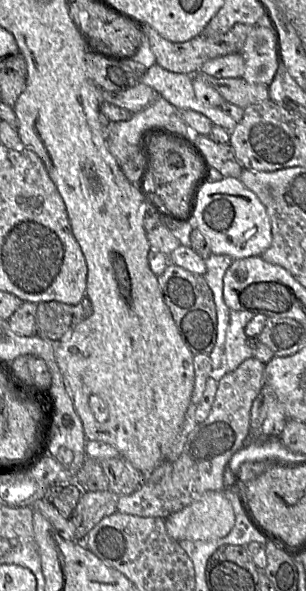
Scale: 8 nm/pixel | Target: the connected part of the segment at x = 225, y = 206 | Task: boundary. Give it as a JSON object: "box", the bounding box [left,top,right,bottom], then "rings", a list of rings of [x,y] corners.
{"box":[193,177,272,260],"rings":[[[225,177],[205,184],[198,196],[193,224],[206,237],[213,254],[229,255],[234,260],[260,256],[272,243],[265,206],[239,178]]]}

